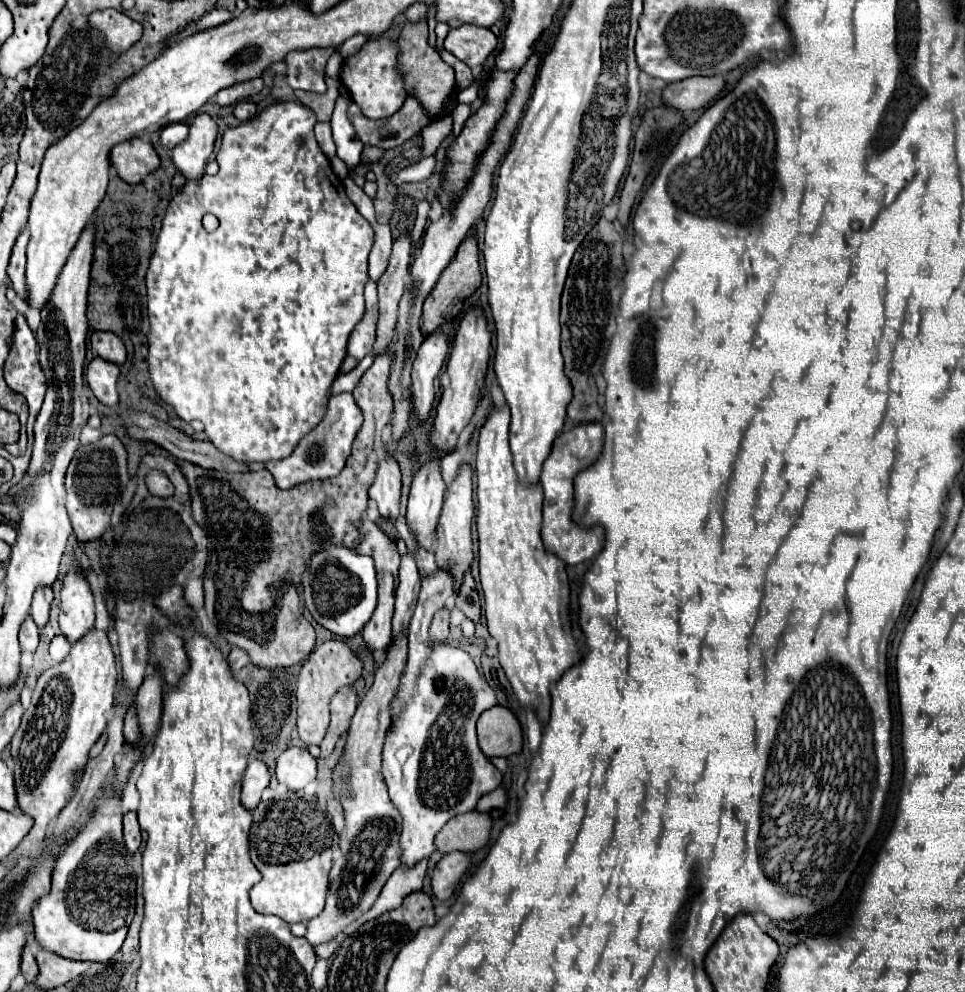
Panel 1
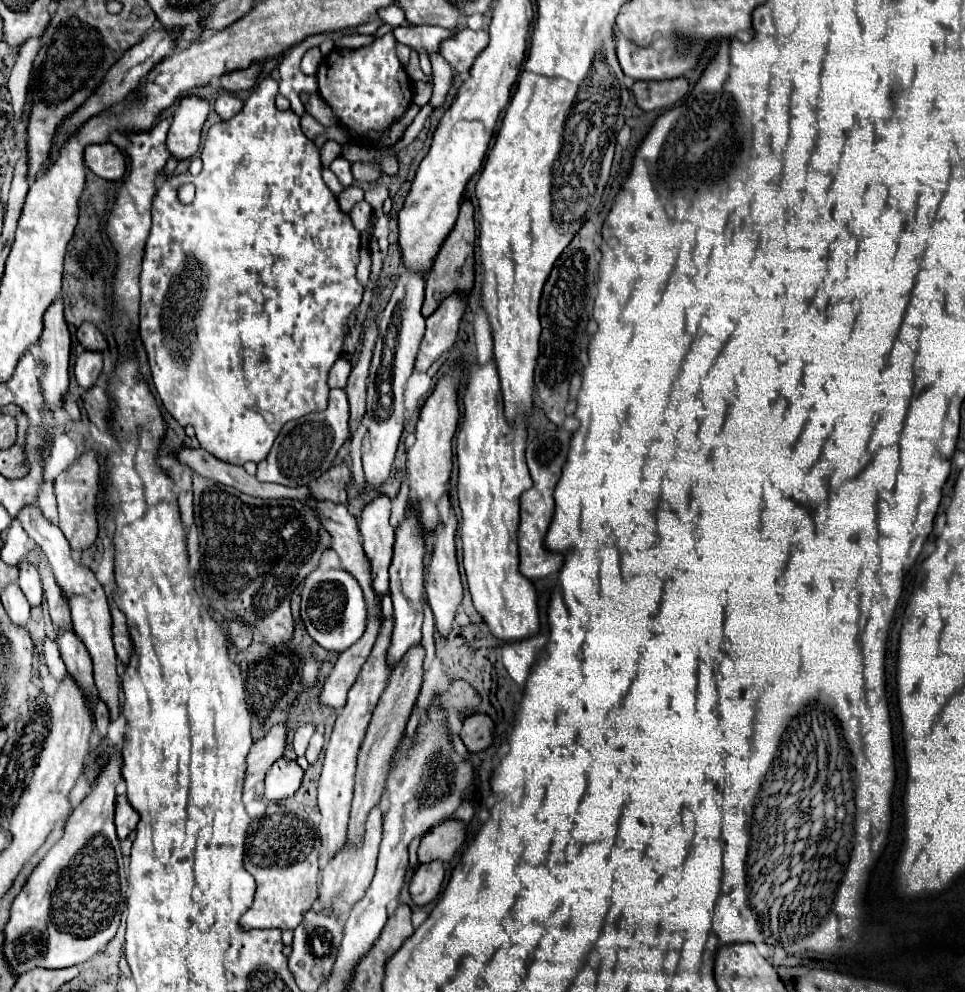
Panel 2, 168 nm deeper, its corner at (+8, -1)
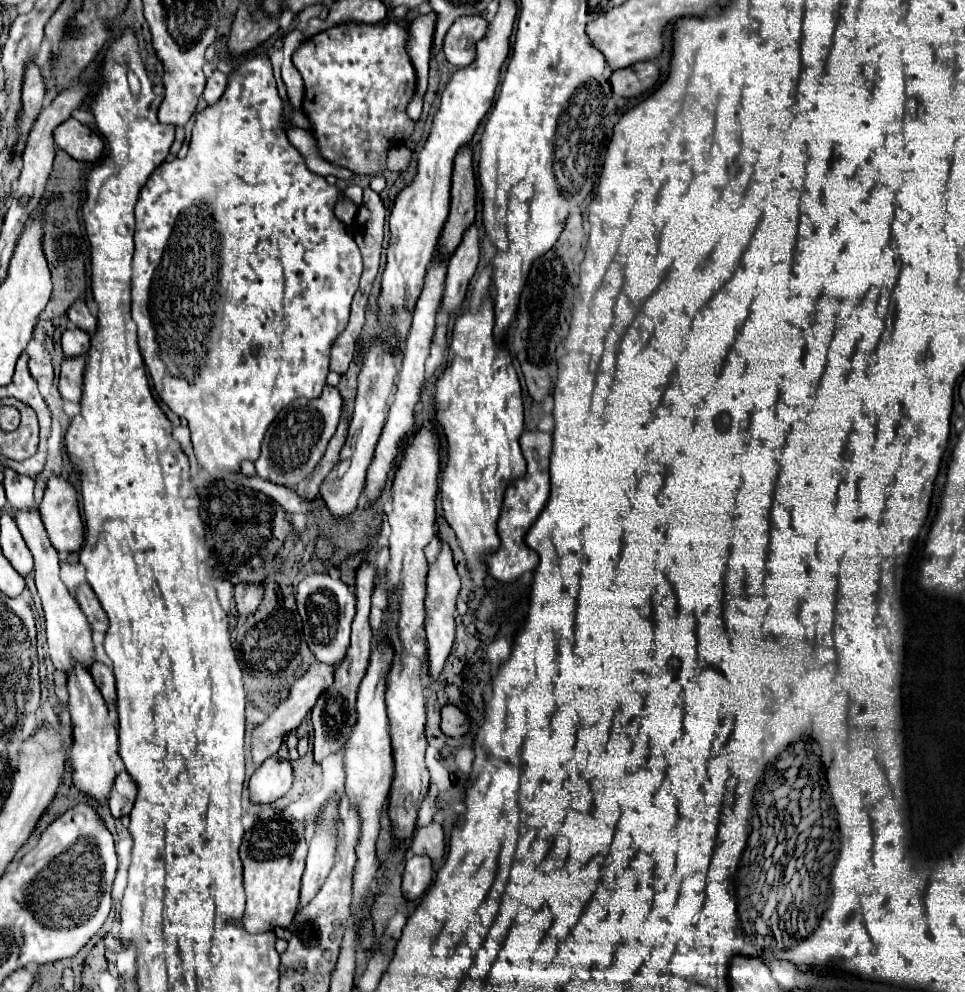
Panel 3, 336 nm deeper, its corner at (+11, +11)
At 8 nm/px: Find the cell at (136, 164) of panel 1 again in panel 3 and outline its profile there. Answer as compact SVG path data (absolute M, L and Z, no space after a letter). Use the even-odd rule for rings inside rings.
M74 118L64 120L54 130L54 144L56 148L70 154L74 160L86 160L86 162L98 160L104 148L102 138Z

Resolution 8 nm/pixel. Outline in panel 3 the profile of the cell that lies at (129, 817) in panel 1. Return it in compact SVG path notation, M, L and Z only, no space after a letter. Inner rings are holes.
M124 770L116 776L116 784L112 788L112 796L110 796L110 812L114 818L122 818L126 814L130 814L134 800L136 800L136 782L130 778L130 774Z

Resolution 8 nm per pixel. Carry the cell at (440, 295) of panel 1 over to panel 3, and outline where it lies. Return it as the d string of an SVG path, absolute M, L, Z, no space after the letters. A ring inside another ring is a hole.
M470 144L462 146L454 158L454 176L452 176L452 204L450 214L444 224L438 252L444 256L452 256L456 246L462 240L464 230L476 218L476 172L472 166L472 148Z

